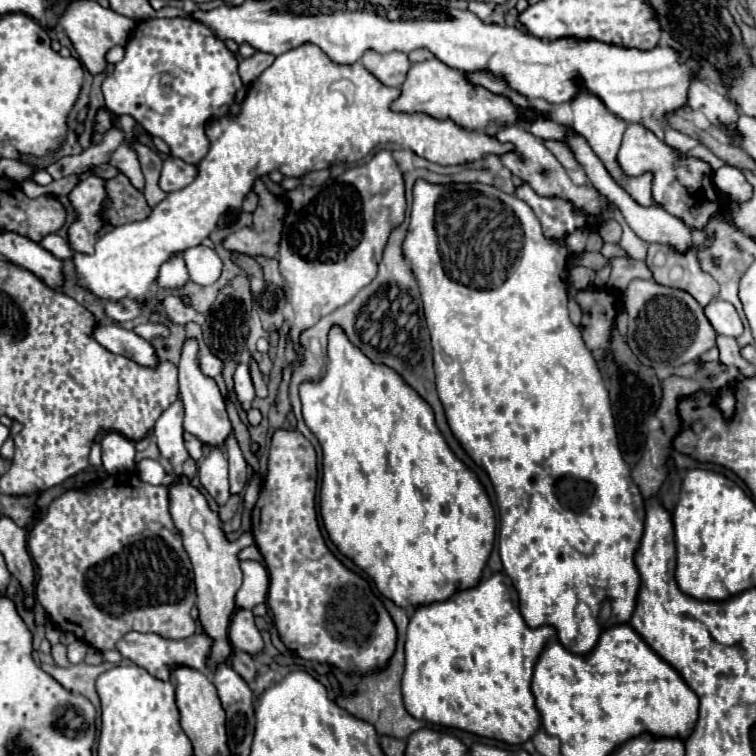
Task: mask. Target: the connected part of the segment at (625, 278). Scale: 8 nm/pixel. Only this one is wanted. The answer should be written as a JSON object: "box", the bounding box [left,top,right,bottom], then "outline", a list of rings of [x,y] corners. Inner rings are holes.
{"box":[610,258,652,290],"outline":[[[612,258],[612,274],[610,274],[610,288],[624,290],[634,278],[650,280],[652,272],[648,270],[644,260],[632,260],[632,258]]]}

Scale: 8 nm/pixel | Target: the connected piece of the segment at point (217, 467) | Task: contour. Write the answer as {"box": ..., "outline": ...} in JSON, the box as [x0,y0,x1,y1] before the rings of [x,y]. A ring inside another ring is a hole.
{"box":[198,446,228,504],"outline":[[[214,446],[210,450],[210,454],[198,466],[198,478],[218,504],[224,504],[228,500],[228,462],[222,448]]]}

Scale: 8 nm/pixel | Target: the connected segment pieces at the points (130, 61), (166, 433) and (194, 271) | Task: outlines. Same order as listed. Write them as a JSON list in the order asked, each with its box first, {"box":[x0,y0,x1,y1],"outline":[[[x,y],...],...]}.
[{"box":[102,18,242,164],"outline":[[[152,18],[152,20],[138,22],[132,38],[124,46],[124,58],[118,64],[114,64],[114,72],[110,76],[106,76],[106,80],[102,84],[102,92],[104,92],[104,98],[106,98],[106,108],[108,110],[112,110],[118,116],[120,114],[130,114],[138,124],[144,126],[146,132],[150,132],[152,136],[162,138],[170,146],[172,156],[182,158],[188,164],[198,164],[206,156],[206,152],[208,152],[208,136],[204,136],[204,124],[208,122],[208,118],[218,118],[218,116],[228,114],[230,106],[234,104],[234,94],[240,88],[242,88],[242,80],[238,76],[236,56],[226,48],[226,44],[222,40],[212,40],[212,32],[208,32],[208,28],[204,28],[204,24],[196,24],[196,22],[184,20],[184,18]]]},{"box":[154,398,188,468],"outline":[[[178,398],[172,406],[168,406],[162,416],[154,424],[154,434],[158,438],[158,448],[164,460],[172,464],[172,468],[180,468],[188,460],[188,452],[184,448],[184,406]]]},{"box":[182,246,222,286],"outline":[[[208,246],[188,248],[182,254],[182,258],[186,262],[186,268],[188,268],[192,282],[208,286],[208,284],[214,284],[220,278],[222,260],[218,258],[218,254],[212,248],[208,248]]]}]

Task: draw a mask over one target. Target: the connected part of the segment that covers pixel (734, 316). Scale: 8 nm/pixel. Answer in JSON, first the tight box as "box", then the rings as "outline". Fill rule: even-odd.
{"box":[704,300,744,338],"outline":[[[714,300],[712,304],[708,304],[708,308],[704,308],[704,312],[708,312],[708,320],[718,334],[738,338],[744,332],[742,320],[732,304],[724,300]]]}

